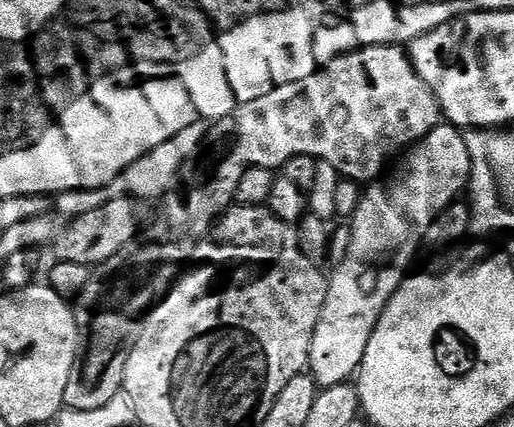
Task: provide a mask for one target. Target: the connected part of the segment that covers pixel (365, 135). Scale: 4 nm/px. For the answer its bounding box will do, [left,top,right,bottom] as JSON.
[64,43,441,411]

